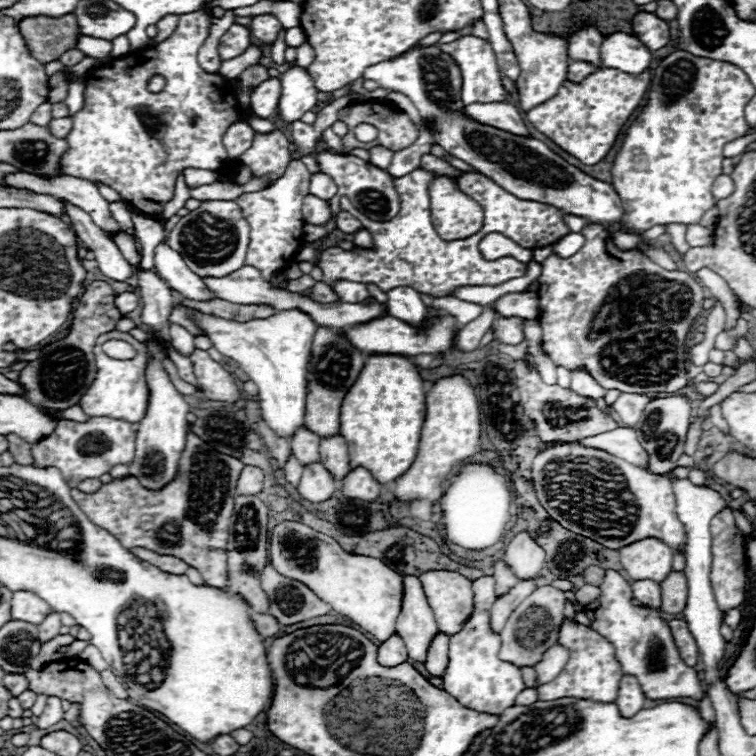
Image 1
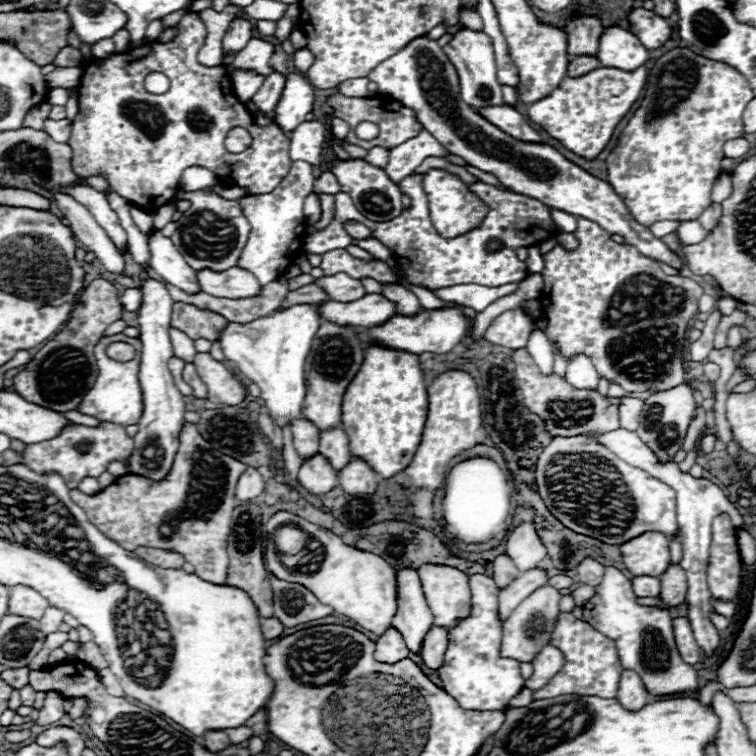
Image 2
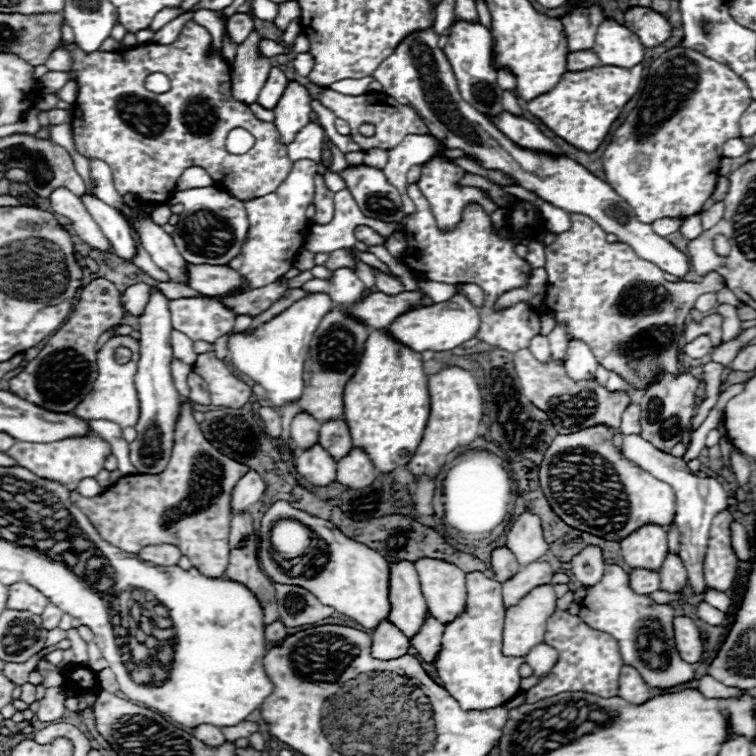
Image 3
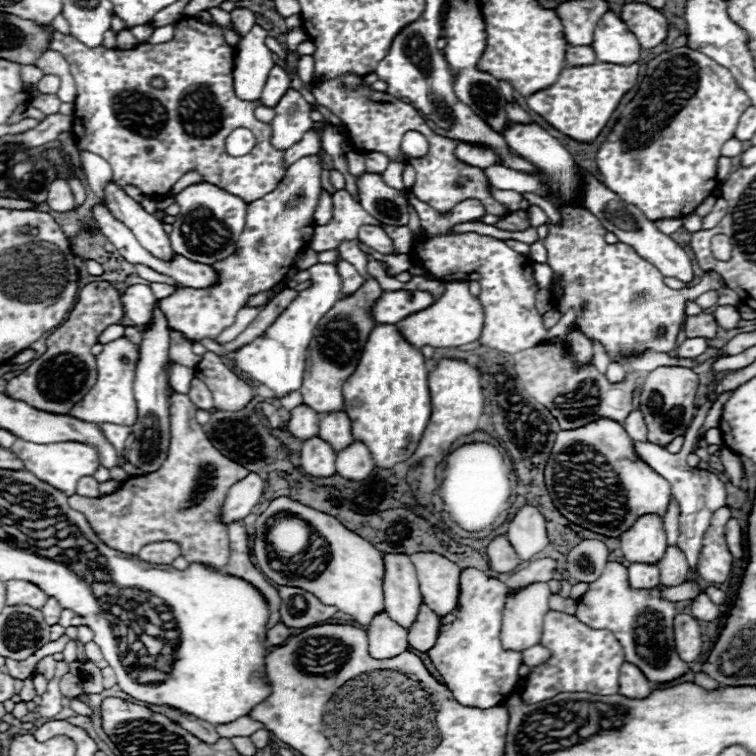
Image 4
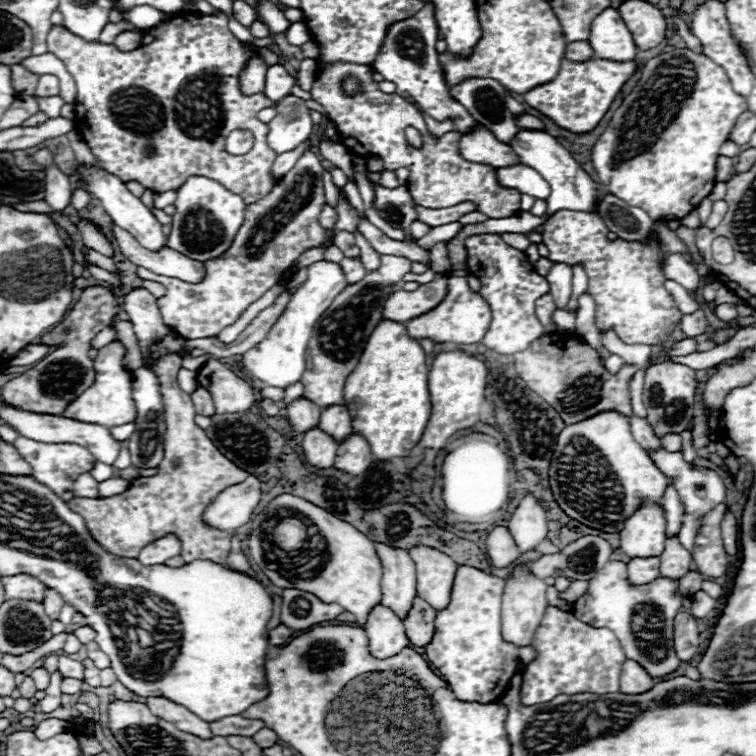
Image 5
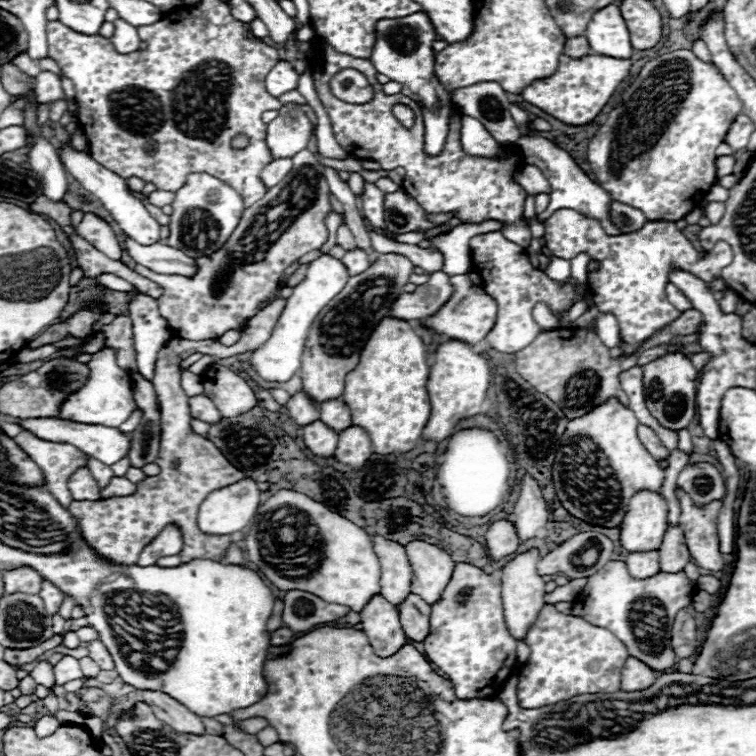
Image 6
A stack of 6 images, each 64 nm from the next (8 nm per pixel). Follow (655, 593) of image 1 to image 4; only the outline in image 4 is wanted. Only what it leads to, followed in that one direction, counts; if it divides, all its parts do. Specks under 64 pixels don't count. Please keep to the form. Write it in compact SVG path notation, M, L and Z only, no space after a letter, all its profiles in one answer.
M630 564L628 566L628 578L630 578L630 586L636 590L650 590L650 588L660 586L658 566Z

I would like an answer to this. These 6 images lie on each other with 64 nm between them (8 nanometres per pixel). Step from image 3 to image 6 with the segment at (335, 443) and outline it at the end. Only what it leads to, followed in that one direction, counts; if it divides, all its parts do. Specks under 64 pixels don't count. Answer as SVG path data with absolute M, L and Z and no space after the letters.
M340 400L340 402L324 402L322 406L320 406L320 410L322 410L322 414L320 414L320 420L326 424L326 426L330 426L330 430L334 430L334 432L342 432L342 430L346 430L348 426L350 426L350 410L348 410L348 406Z

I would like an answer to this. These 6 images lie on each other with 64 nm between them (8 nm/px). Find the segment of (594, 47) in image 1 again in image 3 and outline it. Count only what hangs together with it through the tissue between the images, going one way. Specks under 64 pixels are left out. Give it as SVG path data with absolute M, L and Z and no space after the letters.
M600 6L590 8L574 8L562 18L564 32L568 38L568 52L592 50L596 42L596 30L604 16L600 14Z

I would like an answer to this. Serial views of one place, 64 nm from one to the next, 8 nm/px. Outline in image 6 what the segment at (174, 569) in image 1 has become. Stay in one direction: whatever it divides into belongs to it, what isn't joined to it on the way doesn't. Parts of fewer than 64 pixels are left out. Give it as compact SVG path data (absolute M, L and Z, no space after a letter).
M166 526L166 530L162 530L162 534L158 534L158 538L154 538L154 542L150 542L140 558L138 564L140 566L154 566L160 558L164 556L176 556L182 550L182 534L178 528L174 526Z

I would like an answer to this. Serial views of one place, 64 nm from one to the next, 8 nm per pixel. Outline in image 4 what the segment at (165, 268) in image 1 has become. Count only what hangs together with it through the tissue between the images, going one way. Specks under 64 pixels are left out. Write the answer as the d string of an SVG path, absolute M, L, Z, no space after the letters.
M114 182L106 188L106 206L114 214L114 218L124 222L134 232L134 236L144 246L144 250L148 250L154 258L166 262L172 260L170 238L164 232L162 222L156 220L152 214L148 214L136 200L128 198L124 190L120 190Z

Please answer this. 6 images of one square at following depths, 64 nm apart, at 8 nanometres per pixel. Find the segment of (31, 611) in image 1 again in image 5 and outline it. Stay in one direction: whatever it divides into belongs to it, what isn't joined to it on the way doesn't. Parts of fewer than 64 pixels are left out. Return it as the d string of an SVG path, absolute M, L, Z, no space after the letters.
M14 576L14 578L2 578L6 600L34 600L42 602L46 588L36 578L26 576Z

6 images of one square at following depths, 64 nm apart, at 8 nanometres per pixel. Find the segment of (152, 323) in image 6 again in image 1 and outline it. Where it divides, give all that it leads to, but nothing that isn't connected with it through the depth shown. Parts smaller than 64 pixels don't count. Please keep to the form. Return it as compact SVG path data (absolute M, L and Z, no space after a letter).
M124 292L124 294L118 294L118 296L116 296L114 304L116 304L118 312L120 312L122 316L126 316L126 314L130 314L132 310L138 308L138 296L136 296L134 292Z

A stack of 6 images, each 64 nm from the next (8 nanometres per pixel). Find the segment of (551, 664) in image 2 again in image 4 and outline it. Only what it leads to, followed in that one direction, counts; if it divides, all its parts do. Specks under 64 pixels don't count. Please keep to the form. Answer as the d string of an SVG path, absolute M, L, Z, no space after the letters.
M540 644L524 650L522 656L524 656L524 664L530 666L530 668L532 666L542 666L542 664L546 664L550 660L550 652L546 648L542 648Z

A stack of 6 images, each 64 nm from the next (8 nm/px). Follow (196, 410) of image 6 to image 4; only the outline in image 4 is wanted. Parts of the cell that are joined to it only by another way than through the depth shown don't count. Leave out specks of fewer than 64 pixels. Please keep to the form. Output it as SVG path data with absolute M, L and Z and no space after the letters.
M194 378L192 380L192 386L190 386L190 400L198 406L198 408L202 408L202 410L208 410L208 408L212 408L212 394L210 394L210 390L208 390L208 386L202 382L202 380L198 380L198 378Z

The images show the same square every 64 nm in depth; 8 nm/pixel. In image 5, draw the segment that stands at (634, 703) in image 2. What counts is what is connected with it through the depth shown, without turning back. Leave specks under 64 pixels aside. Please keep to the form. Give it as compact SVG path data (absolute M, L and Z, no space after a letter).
M626 660L622 666L622 674L620 674L620 692L622 694L644 694L648 690L652 690L652 686L658 680L650 678L650 674L646 674L646 670L642 670L642 666L638 666L638 662L634 660Z

